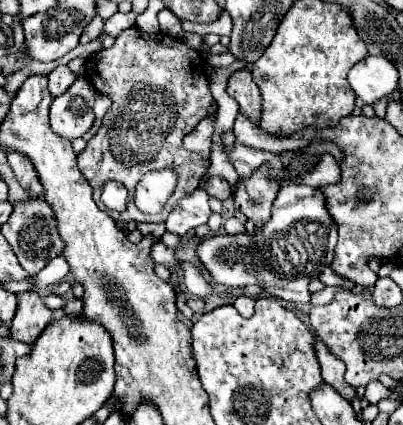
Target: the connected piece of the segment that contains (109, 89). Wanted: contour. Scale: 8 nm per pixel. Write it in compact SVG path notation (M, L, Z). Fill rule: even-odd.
M132 26L116 36L112 48L94 54L86 62L86 76L98 92L112 100L110 110L102 118L102 128L78 154L78 168L94 188L96 204L104 212L110 212L102 204L100 194L108 180L116 180L128 190L128 210L122 216L112 214L118 228L124 230L130 220L166 222L178 200L194 192L200 178L206 174L208 162L202 158L202 164L198 164L198 154L188 152L182 142L204 116L210 116L216 110L216 102L208 88L204 58L182 40L162 32L148 34L138 26ZM166 168L178 174L176 190L160 214L146 216L134 206L134 188L146 172Z

